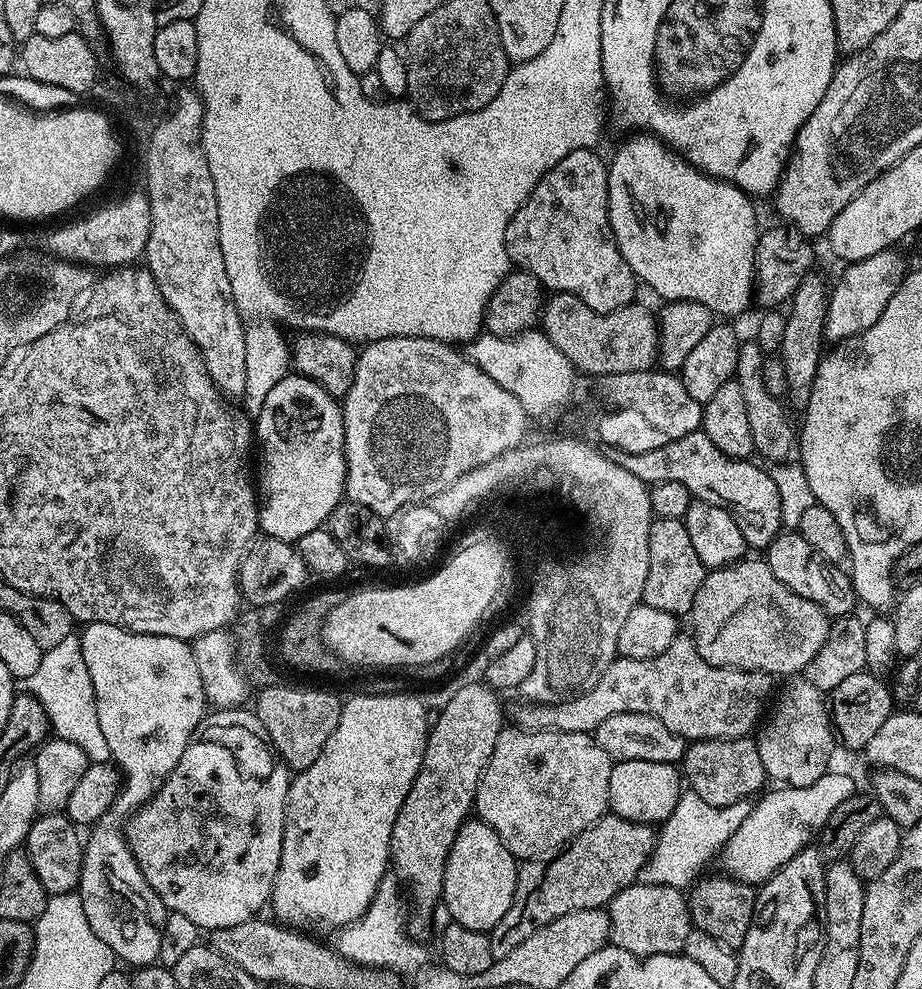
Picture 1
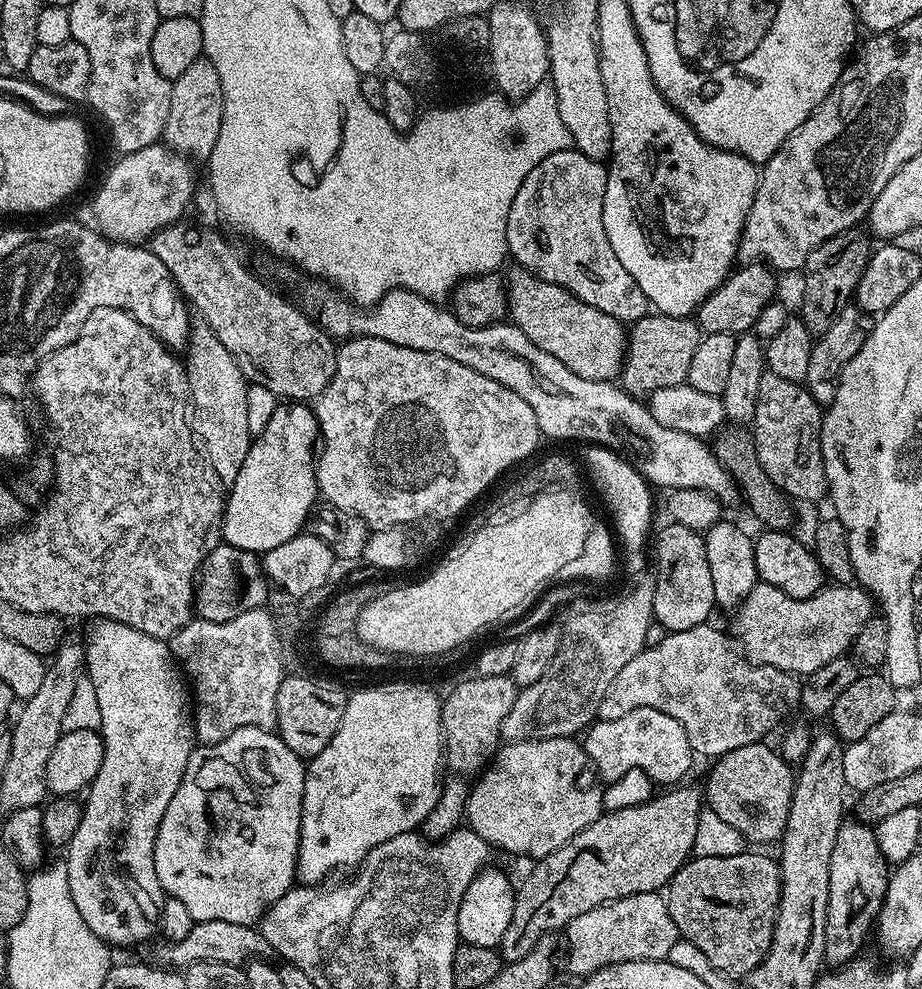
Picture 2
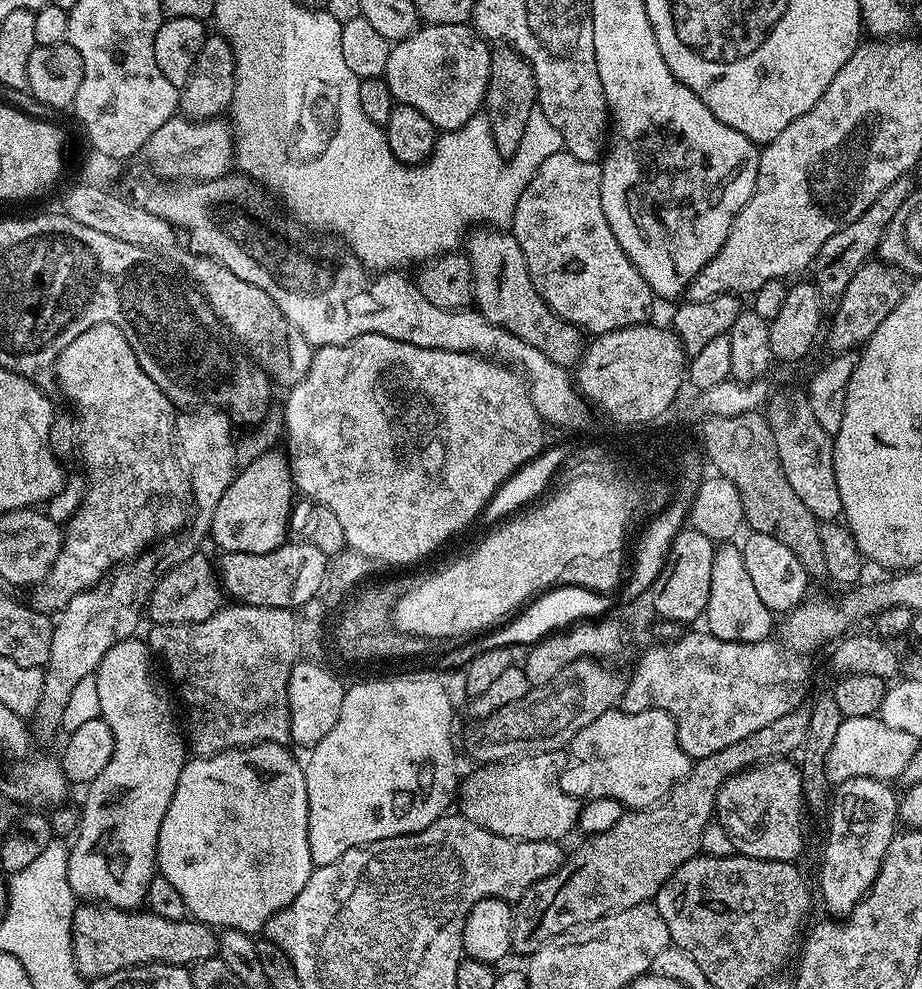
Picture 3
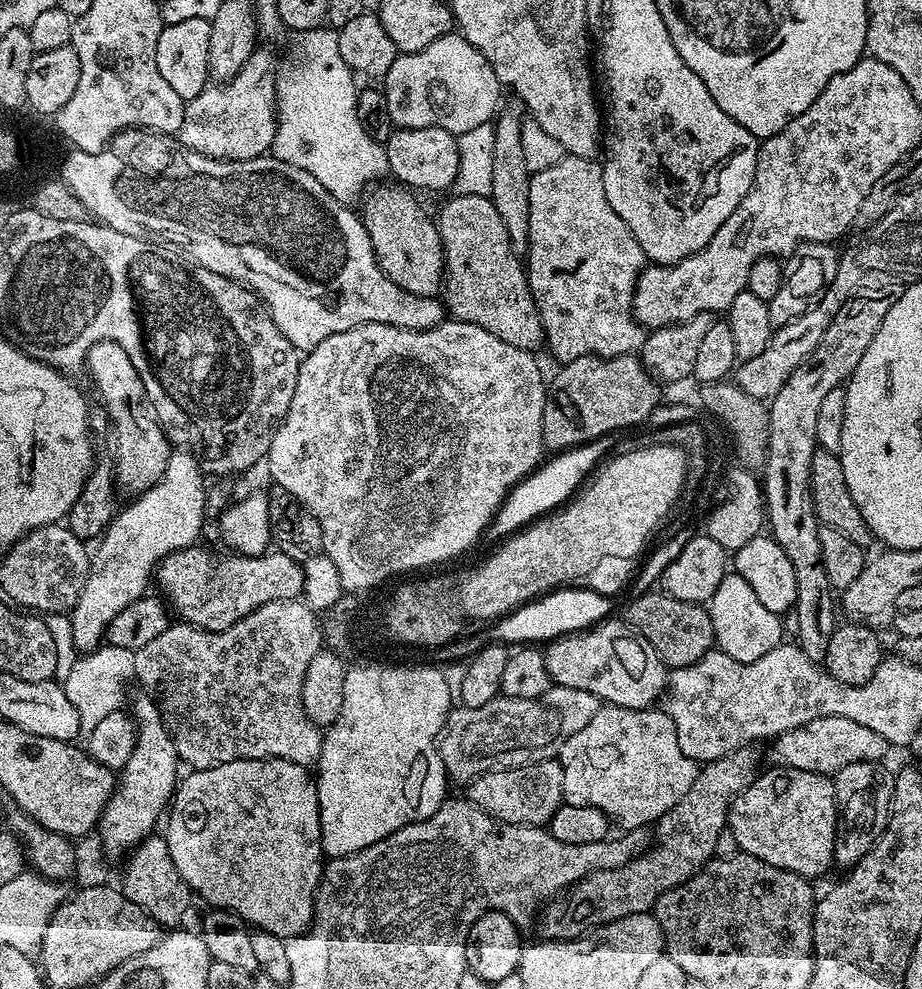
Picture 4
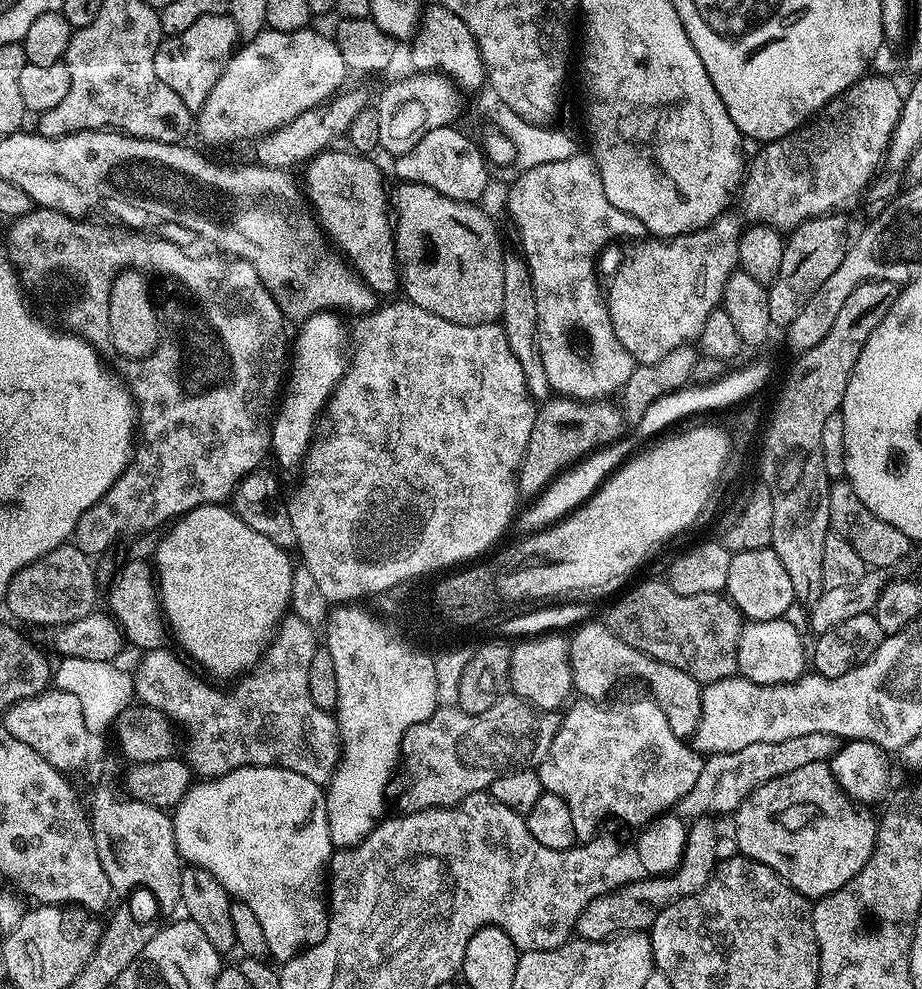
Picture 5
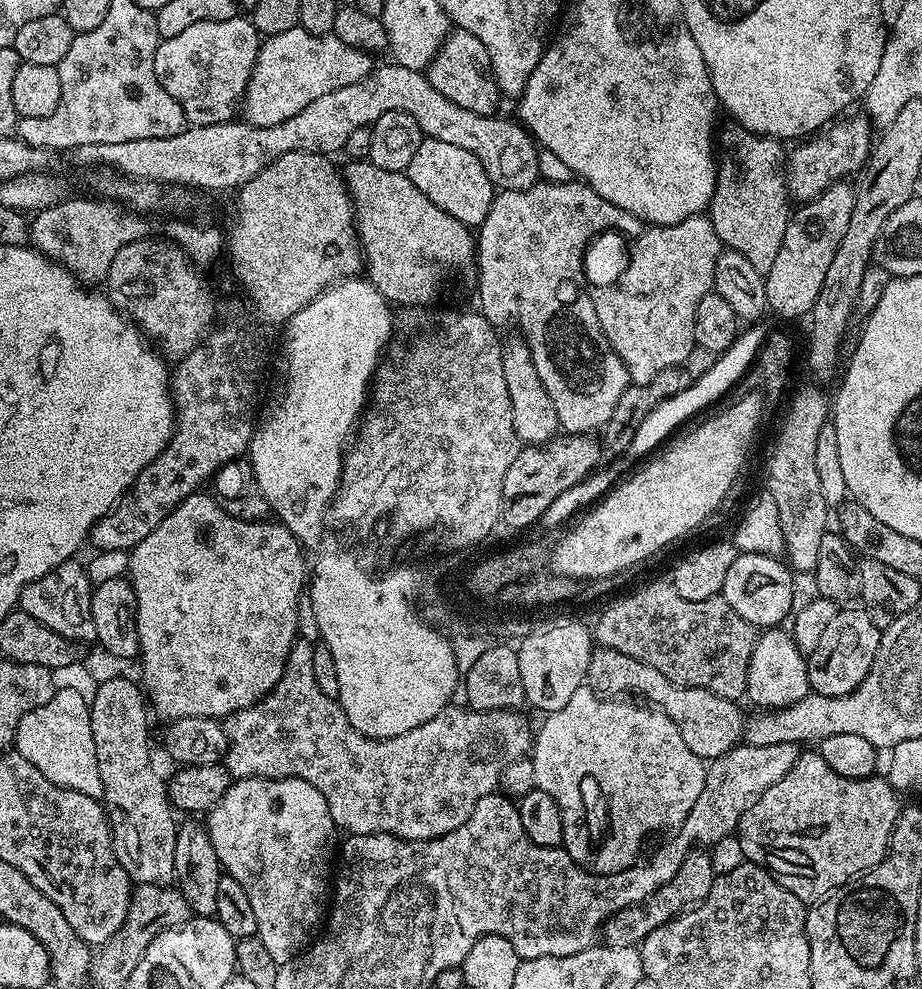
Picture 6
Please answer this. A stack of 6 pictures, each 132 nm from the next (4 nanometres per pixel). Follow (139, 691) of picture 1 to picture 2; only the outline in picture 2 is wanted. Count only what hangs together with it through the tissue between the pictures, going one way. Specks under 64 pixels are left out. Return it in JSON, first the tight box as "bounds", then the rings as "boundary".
{"bounds":[66,620,197,946],"boundary":[[[100,620],[94,623],[89,630],[85,645],[85,671],[87,679],[93,683],[97,691],[98,707],[101,710],[101,724],[99,733],[104,738],[104,757],[98,774],[86,789],[86,797],[82,807],[84,817],[78,822],[78,830],[74,830],[74,838],[66,845],[66,863],[68,865],[68,881],[70,894],[74,898],[74,906],[78,906],[78,914],[82,914],[82,922],[94,930],[99,940],[109,946],[116,944],[144,944],[153,935],[157,935],[160,927],[160,911],[166,899],[164,887],[158,882],[158,870],[154,870],[154,842],[158,834],[158,826],[162,822],[162,814],[166,814],[166,806],[170,806],[170,798],[174,798],[174,790],[178,790],[178,782],[182,782],[182,774],[186,774],[186,762],[192,757],[193,748],[197,747],[196,729],[194,727],[194,708],[190,703],[190,688],[186,677],[178,667],[171,647],[167,641],[154,638],[152,635],[142,634],[133,627],[113,620]]]}

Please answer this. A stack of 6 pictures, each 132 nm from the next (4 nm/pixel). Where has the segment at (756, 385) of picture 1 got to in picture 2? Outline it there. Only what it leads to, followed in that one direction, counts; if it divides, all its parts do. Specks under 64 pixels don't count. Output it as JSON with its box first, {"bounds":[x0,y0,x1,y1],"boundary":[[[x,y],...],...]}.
{"bounds":[750,370,828,501],"boundary":[[[765,370],[758,386],[756,415],[750,431],[756,441],[762,470],[766,470],[770,482],[793,501],[820,500],[828,496],[828,479],[820,445],[821,419],[821,405],[807,390],[802,390],[797,381],[778,378],[778,374]]]}

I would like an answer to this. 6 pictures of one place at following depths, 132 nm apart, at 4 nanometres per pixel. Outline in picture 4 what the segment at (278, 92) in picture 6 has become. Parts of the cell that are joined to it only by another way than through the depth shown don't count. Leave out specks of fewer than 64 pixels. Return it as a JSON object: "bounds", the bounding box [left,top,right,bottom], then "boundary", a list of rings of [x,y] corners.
{"bounds":[178,51,278,160],"boundary":[[[253,51],[237,76],[212,87],[216,88],[205,87],[183,105],[178,120],[180,144],[215,160],[253,160],[255,156],[265,155],[276,136],[278,119],[271,54]]]}

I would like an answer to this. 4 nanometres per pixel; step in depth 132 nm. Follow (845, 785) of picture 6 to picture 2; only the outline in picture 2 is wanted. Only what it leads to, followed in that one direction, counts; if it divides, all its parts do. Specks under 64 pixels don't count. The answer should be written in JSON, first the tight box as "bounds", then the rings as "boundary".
{"bounds":[702,742,793,846],"boundary":[[[761,742],[738,746],[738,750],[730,750],[730,754],[715,757],[713,764],[716,765],[709,770],[708,781],[702,784],[710,811],[734,826],[734,830],[738,830],[738,834],[742,834],[752,846],[775,845],[779,841],[792,801],[793,765],[775,747],[767,748],[766,745]]]}

